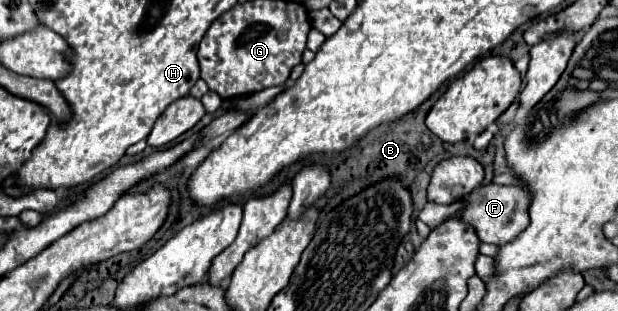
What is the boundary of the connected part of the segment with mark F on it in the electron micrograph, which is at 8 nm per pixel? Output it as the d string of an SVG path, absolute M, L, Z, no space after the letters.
M481 186L481 192L467 196L467 208L461 214L469 224L475 226L481 242L507 244L515 240L529 226L529 190L525 186Z

